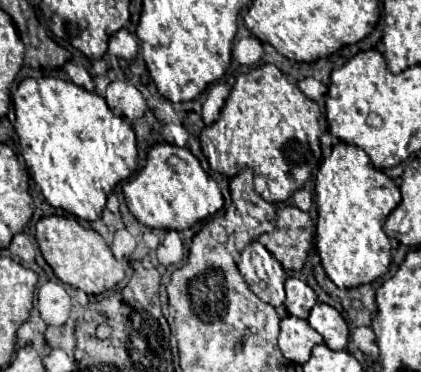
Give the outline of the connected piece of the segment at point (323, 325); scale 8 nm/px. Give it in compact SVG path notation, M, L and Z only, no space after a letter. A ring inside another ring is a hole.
M317 302L315 308L311 308L309 314L309 324L323 336L325 344L331 350L345 350L349 342L349 328L343 320L343 316L331 308L329 304Z

